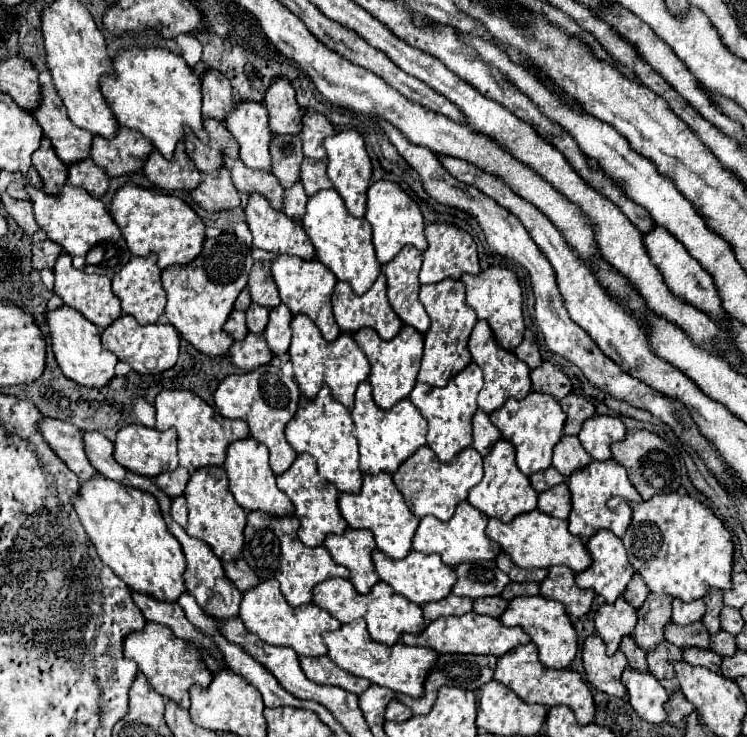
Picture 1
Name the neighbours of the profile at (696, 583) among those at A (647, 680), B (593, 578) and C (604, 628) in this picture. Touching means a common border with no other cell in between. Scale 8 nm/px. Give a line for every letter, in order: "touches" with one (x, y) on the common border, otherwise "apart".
A: apart
B: touches (627, 555)
C: apart

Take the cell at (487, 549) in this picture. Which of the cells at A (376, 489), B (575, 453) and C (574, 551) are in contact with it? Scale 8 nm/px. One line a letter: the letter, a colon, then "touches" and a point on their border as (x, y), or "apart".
A: touches (414, 533)
B: apart
C: touches (491, 538)

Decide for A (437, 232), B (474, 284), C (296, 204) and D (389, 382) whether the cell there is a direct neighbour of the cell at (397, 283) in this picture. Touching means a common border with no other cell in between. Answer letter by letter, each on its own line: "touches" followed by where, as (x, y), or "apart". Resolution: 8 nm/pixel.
A: touches (420, 269)
B: apart
C: apart
D: touches (414, 328)

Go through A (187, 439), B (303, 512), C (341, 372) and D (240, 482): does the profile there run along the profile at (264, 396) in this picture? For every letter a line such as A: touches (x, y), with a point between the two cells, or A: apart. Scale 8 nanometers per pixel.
A: touches (232, 418)
B: touches (288, 467)
C: touches (297, 385)
D: touches (259, 440)

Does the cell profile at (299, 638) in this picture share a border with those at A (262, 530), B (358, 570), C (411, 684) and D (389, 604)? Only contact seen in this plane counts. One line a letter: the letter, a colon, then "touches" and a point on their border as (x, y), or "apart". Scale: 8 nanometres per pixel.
A: touches (282, 593)
B: apart
C: touches (324, 641)
D: touches (327, 611)

